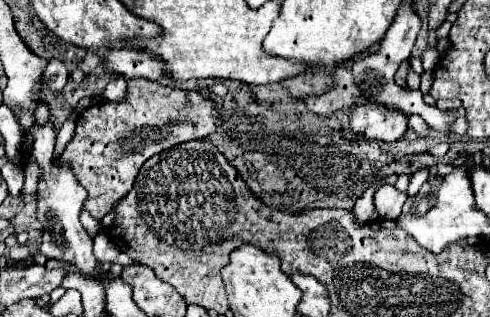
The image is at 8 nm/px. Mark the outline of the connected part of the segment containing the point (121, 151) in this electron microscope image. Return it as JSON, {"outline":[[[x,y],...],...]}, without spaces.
{"outline":[[[132,78],[128,80],[126,98],[122,102],[96,102],[80,112],[76,122],[74,138],[66,144],[66,154],[72,158],[72,168],[76,170],[78,182],[88,190],[88,202],[84,204],[90,215],[100,221],[110,212],[114,202],[124,198],[134,184],[134,178],[140,170],[140,166],[152,158],[154,154],[168,150],[176,144],[188,142],[188,140],[202,140],[216,132],[216,104],[210,100],[210,96],[202,94],[200,90],[182,90],[172,86],[162,86],[152,80]]]}

